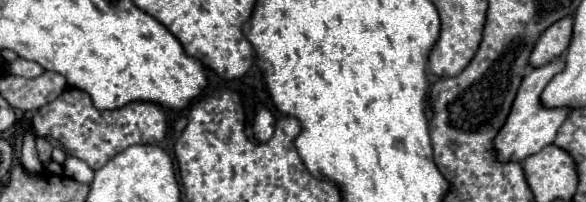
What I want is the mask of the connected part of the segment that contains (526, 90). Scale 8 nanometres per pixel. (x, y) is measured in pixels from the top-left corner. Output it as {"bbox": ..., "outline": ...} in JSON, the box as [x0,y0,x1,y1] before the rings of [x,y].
{"bbox":[494,59,568,163],"outline":[[[558,59],[558,61],[552,61],[552,63],[544,65],[544,67],[530,69],[530,73],[522,79],[522,85],[520,85],[520,89],[516,93],[512,109],[510,109],[502,129],[494,137],[494,153],[496,153],[498,161],[502,161],[502,163],[508,163],[508,161],[522,163],[526,157],[542,151],[546,145],[550,145],[554,141],[558,127],[568,117],[568,109],[544,109],[540,105],[540,93],[548,85],[548,81],[556,73],[560,73],[562,69],[564,69],[564,63]]]}

